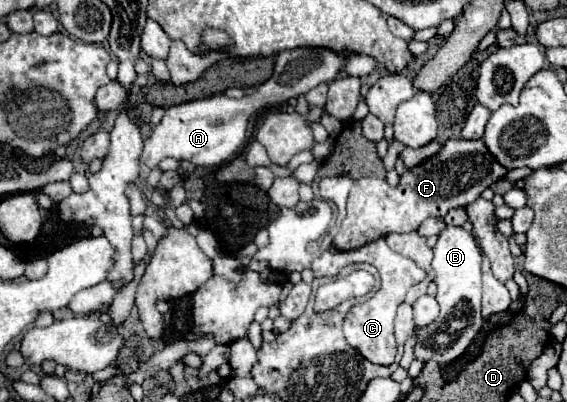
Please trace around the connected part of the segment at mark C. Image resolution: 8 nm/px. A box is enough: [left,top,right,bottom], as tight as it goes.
[343,238,427,364]

